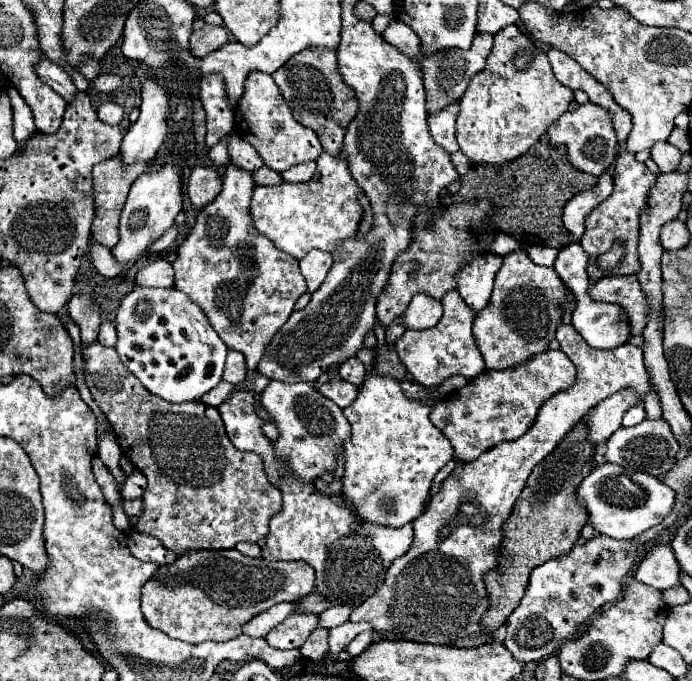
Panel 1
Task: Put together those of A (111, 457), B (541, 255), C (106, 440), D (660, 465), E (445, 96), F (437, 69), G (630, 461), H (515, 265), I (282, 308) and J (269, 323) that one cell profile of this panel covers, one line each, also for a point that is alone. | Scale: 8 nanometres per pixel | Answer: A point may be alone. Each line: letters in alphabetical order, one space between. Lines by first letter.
A C
B
D G
E F
H
I J

